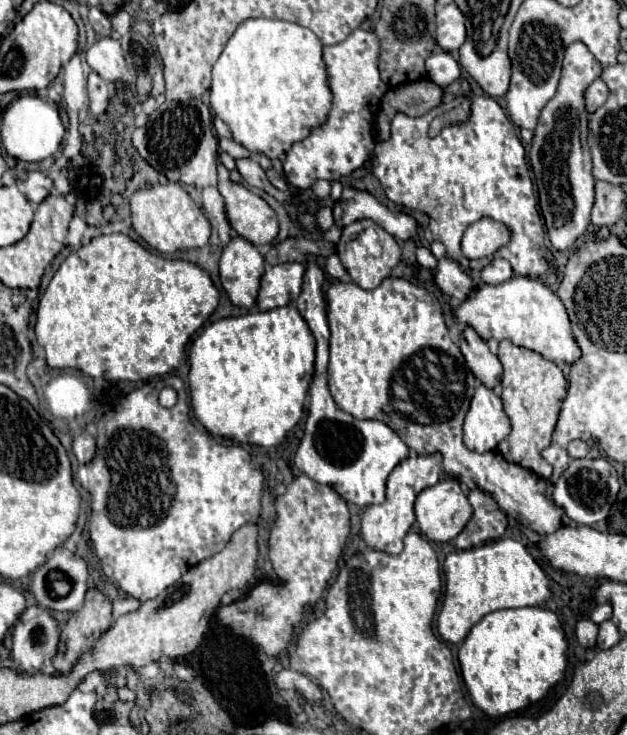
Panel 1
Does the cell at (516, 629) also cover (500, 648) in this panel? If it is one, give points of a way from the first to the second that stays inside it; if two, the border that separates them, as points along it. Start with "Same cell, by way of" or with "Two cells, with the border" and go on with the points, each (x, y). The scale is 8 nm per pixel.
Same cell, by way of (510, 640)

